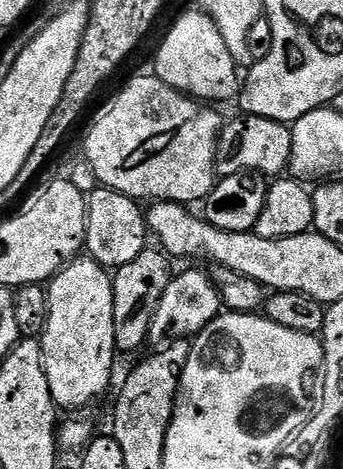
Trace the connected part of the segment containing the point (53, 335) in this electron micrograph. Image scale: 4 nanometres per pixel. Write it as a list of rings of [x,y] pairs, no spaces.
[[[78,257],[66,263],[47,284],[49,312],[45,332],[41,334],[43,365],[47,373],[47,385],[51,385],[51,397],[65,413],[81,413],[109,387],[113,379],[113,358],[119,355],[115,345],[115,293],[113,276],[100,263],[88,257]]]

